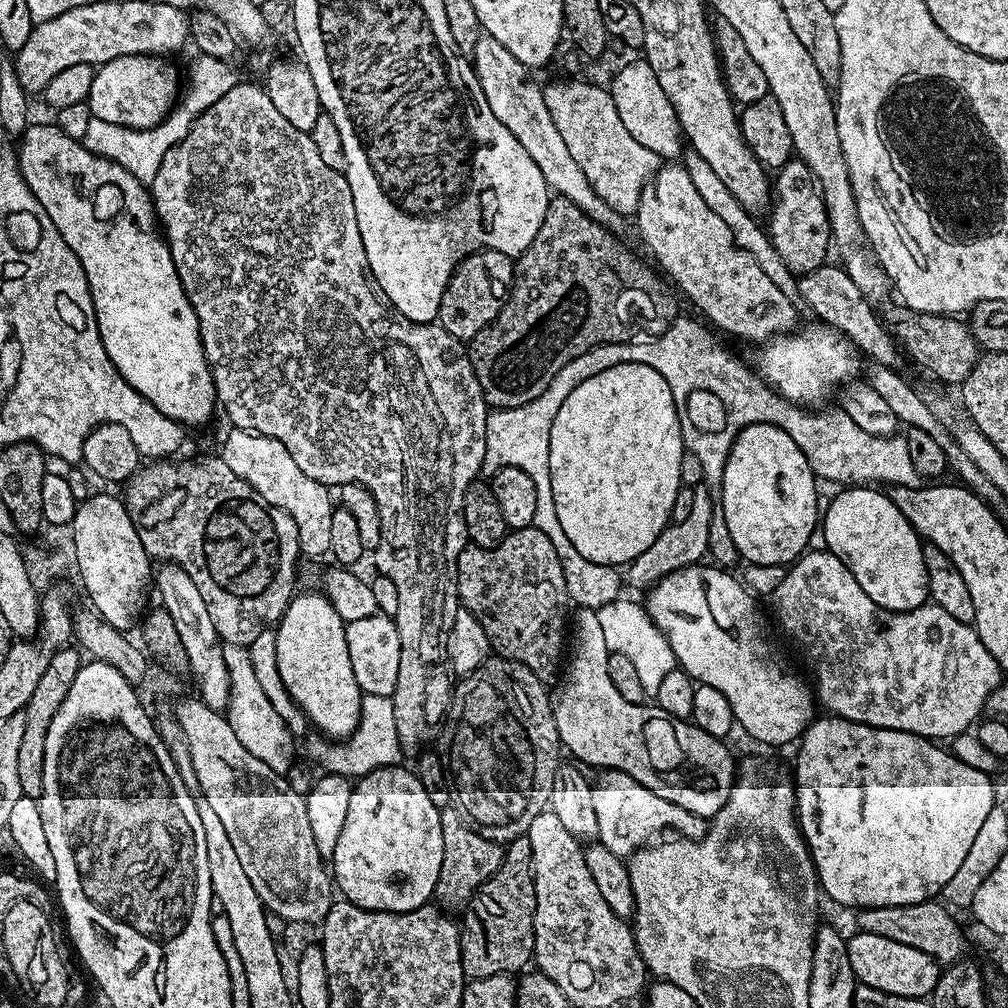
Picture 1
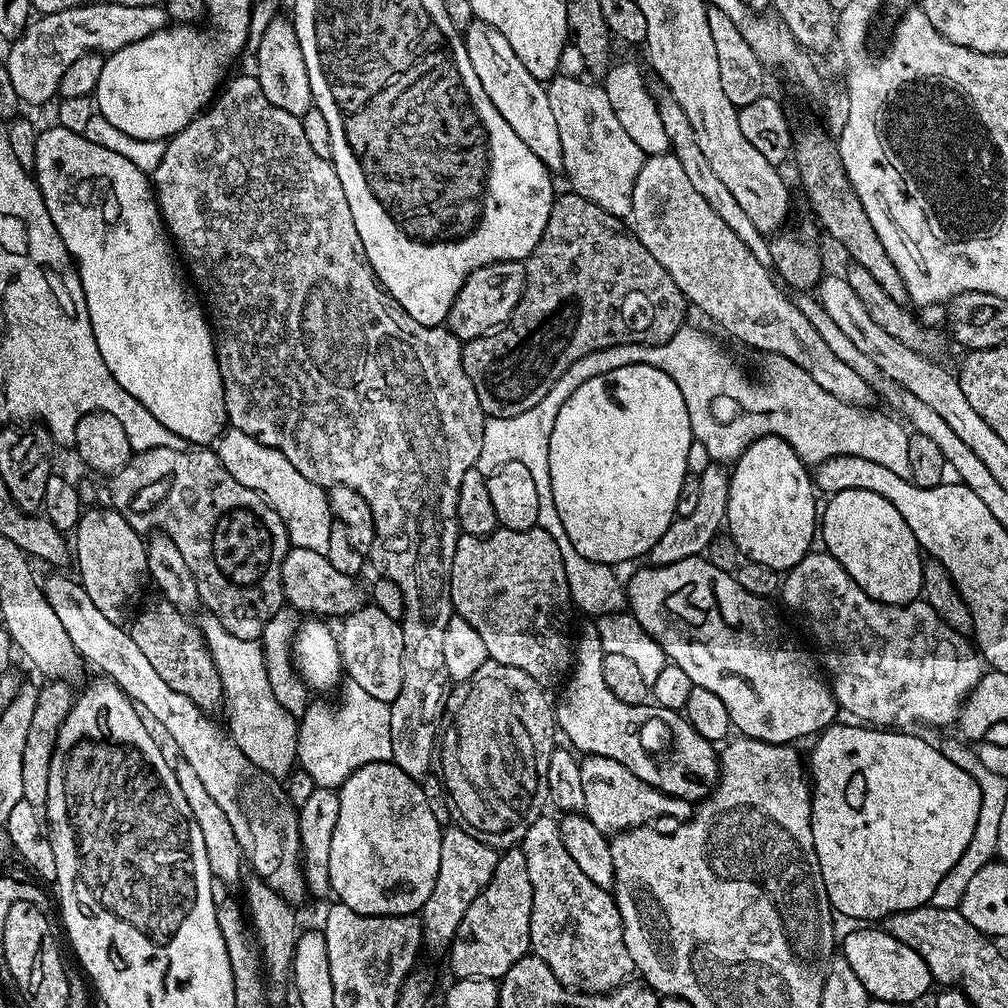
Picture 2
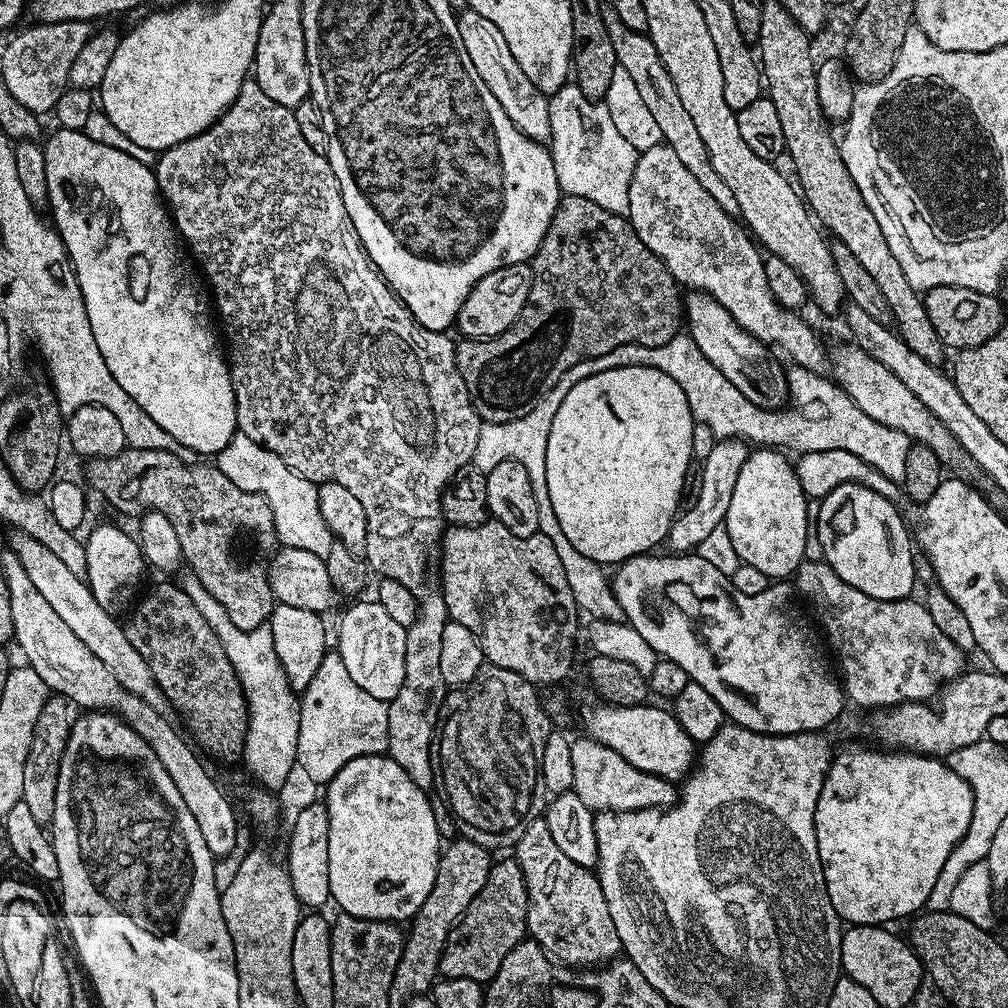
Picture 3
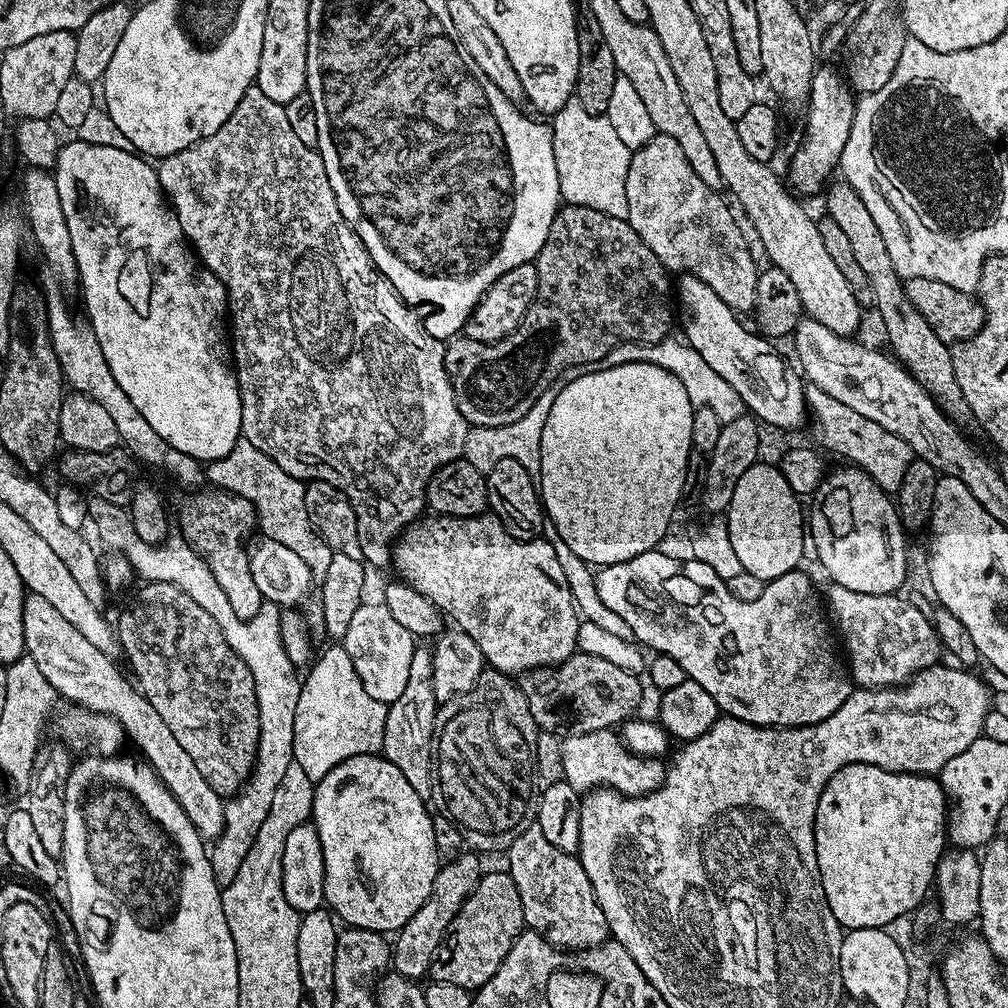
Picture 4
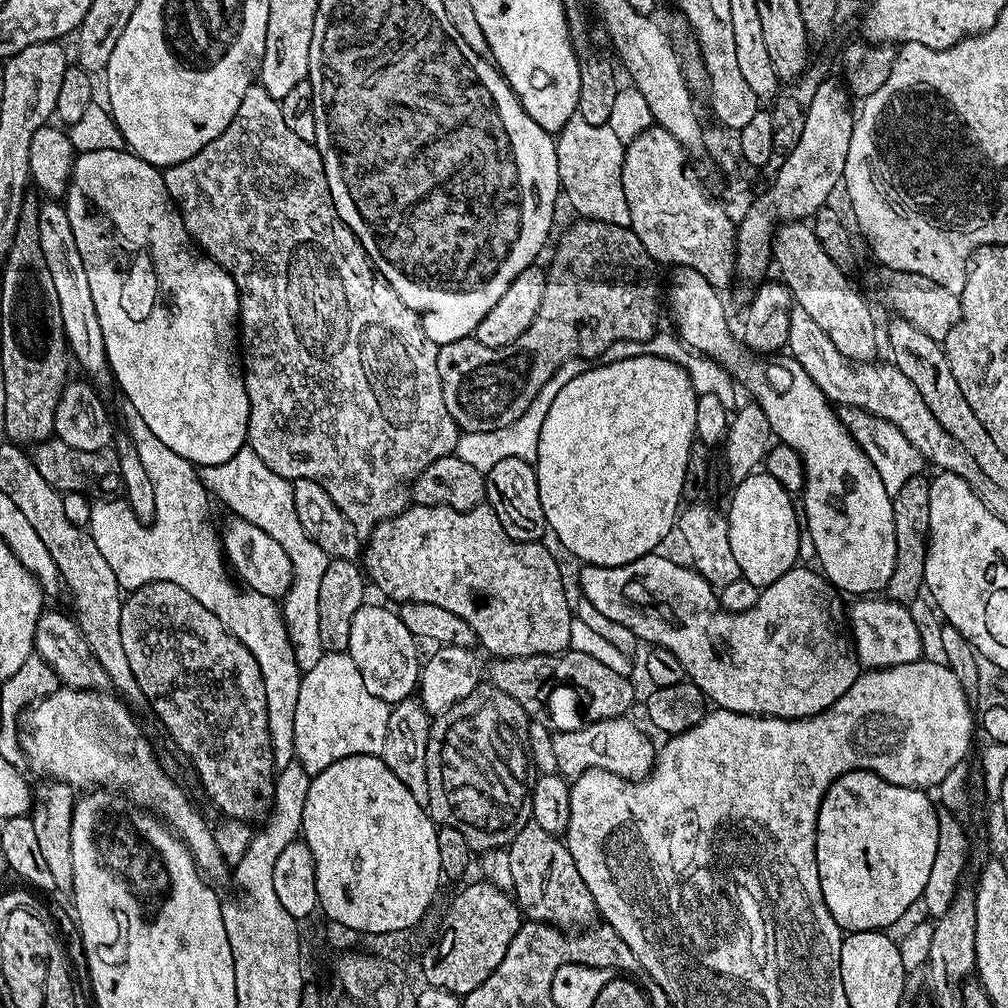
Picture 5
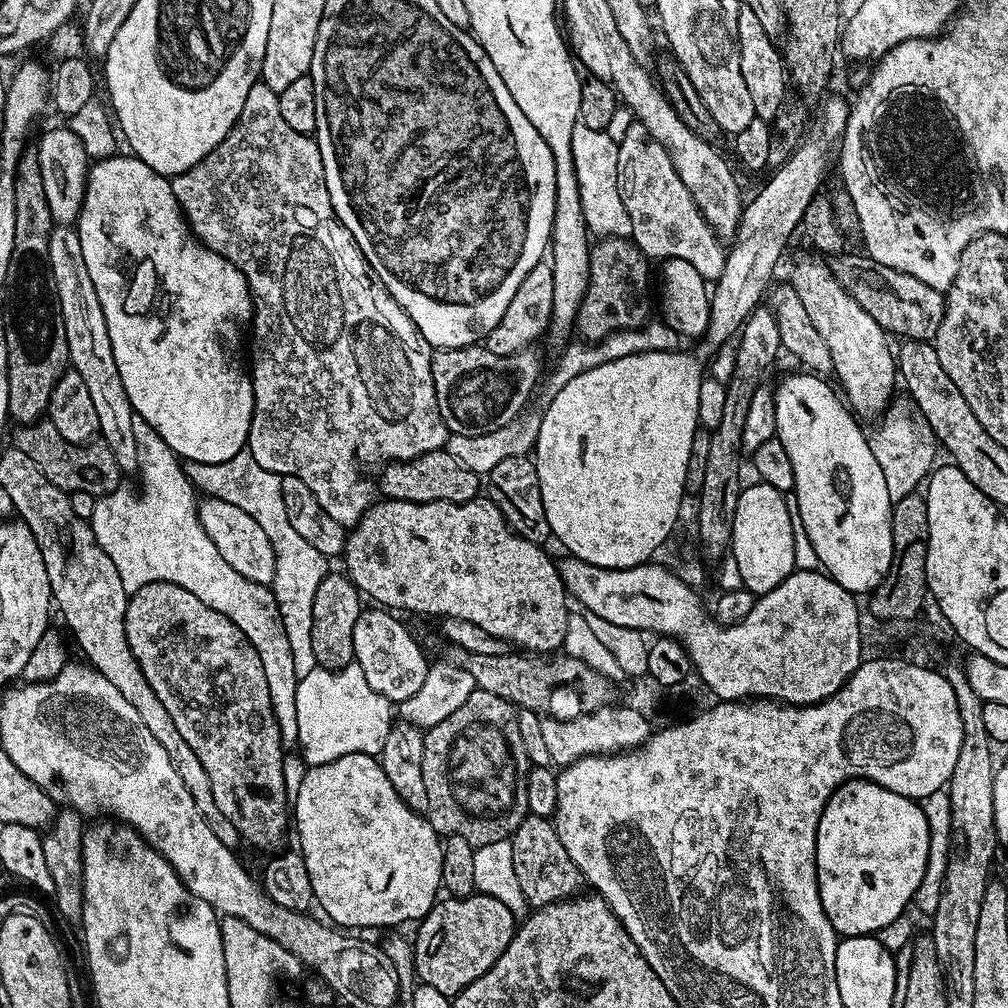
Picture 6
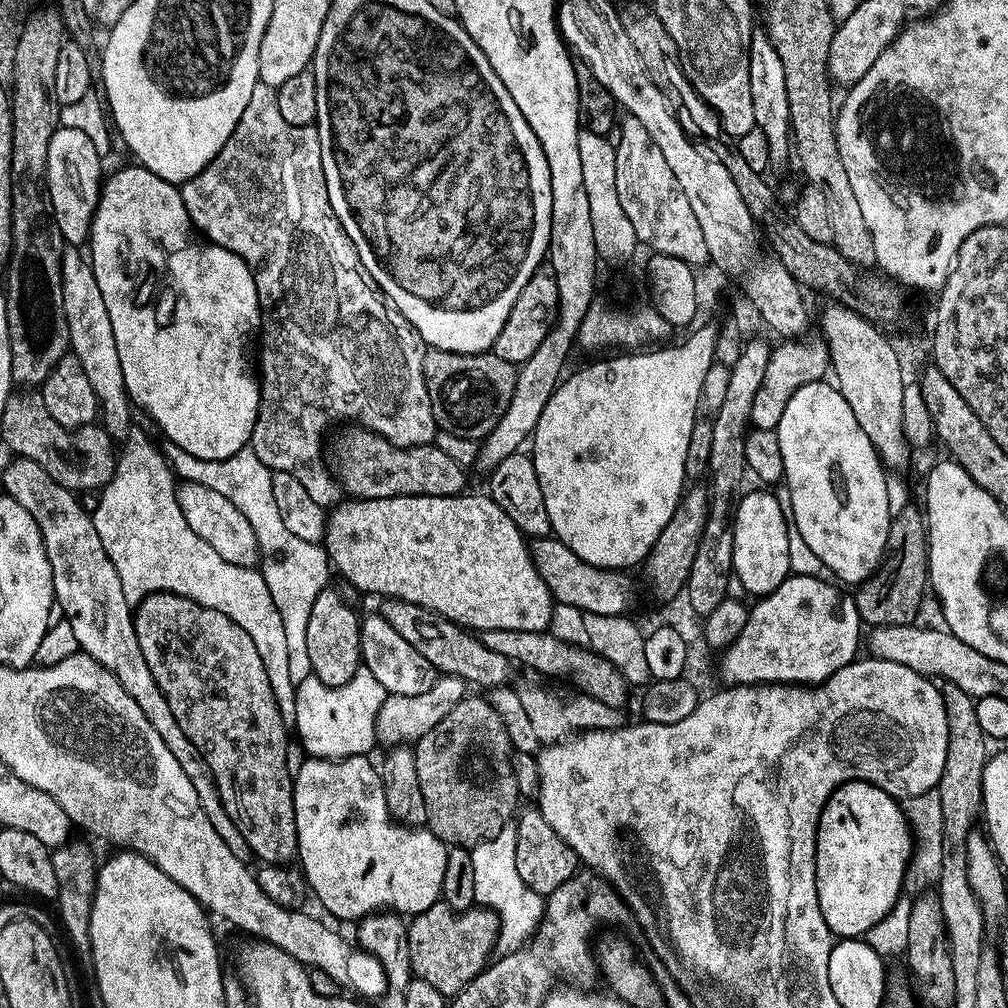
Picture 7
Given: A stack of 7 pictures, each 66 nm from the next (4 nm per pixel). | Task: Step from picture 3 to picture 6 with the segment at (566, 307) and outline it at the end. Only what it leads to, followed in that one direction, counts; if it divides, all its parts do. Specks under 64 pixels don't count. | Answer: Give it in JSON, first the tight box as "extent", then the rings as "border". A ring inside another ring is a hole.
{"extent":[433,236,654,436],"border":[[[605,236],[591,245],[588,289],[575,326],[585,341],[595,342],[612,332],[641,328],[649,323],[648,311],[651,308],[653,311],[654,300],[648,297],[648,264],[649,257],[631,239]],[[479,343],[471,344],[469,348],[442,348],[433,351],[434,394],[438,398],[438,410],[446,422],[449,433],[467,436],[486,434],[493,432],[495,428],[506,426],[511,420],[521,415],[529,407],[528,399],[531,398],[532,391],[535,388],[537,391],[542,380],[542,374],[540,378],[540,356],[532,351],[536,350],[525,350],[503,356],[502,354],[490,354],[490,350]]]}

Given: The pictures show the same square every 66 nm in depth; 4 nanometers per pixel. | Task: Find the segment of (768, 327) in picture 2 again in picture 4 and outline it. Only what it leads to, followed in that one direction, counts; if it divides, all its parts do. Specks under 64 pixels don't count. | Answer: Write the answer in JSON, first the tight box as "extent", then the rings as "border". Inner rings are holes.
{"extent":[626,135,758,313],"border":[[[654,135],[640,149],[633,151],[632,161],[630,162],[630,170],[626,174],[626,202],[628,203],[628,224],[638,234],[638,238],[642,238],[642,242],[646,242],[646,246],[650,246],[650,250],[654,250],[654,254],[664,267],[672,274],[687,274],[698,278],[702,282],[706,282],[706,286],[710,286],[710,290],[714,290],[714,294],[718,294],[718,298],[722,298],[722,302],[726,302],[726,306],[735,308],[737,313],[751,313],[756,307],[756,278],[758,275],[758,267],[756,268],[756,260],[752,257],[752,252],[748,249],[748,240],[744,237],[744,232],[740,229],[740,224],[736,221],[737,213],[728,209],[726,201],[720,197],[721,193],[717,189],[706,186],[706,182],[702,182],[702,178],[698,178],[698,174],[694,174],[694,170],[690,167],[690,162],[686,162],[686,154],[682,154],[682,149],[678,147],[678,142],[674,142],[674,138],[669,136]]]}

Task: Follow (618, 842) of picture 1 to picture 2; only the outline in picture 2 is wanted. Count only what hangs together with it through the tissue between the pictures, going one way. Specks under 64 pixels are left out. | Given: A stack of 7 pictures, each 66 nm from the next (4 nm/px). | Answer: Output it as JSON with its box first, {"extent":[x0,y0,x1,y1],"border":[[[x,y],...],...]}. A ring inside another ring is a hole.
{"extent":[580,755,693,834],"border":[[[585,755],[580,760],[582,770],[582,790],[586,793],[586,802],[582,812],[590,822],[605,834],[626,832],[629,828],[651,825],[659,816],[677,816],[683,822],[693,815],[693,801],[674,798],[638,778],[638,774],[630,774],[622,762],[614,762],[614,758]]]}

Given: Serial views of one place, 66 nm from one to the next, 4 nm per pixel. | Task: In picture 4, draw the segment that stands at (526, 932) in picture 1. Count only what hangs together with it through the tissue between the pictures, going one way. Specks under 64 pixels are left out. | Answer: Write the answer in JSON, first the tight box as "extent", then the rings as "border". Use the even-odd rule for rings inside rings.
{"extent":[430,870,525,990],"border":[[[507,870],[500,872],[485,871],[475,890],[462,902],[462,910],[448,927],[448,933],[432,959],[430,976],[433,981],[450,982],[469,990],[481,988],[502,966],[510,946],[525,931],[522,898],[518,898],[518,886]]]}

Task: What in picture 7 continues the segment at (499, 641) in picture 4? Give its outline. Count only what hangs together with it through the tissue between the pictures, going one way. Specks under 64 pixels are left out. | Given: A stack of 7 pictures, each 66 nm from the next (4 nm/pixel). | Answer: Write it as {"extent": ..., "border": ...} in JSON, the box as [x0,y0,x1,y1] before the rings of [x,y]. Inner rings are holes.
{"extent":[325,495,554,633],"border":[[[491,495],[468,496],[395,496],[394,498],[378,498],[377,500],[357,500],[349,499],[331,509],[326,520],[325,543],[328,559],[331,567],[336,568],[348,579],[347,583],[361,594],[373,592],[379,598],[391,598],[394,600],[405,600],[421,604],[431,612],[441,612],[447,620],[453,620],[455,624],[469,630],[482,633],[488,630],[512,630],[512,631],[536,631],[543,632],[551,625],[554,601],[552,592],[546,582],[543,581],[542,574],[538,572],[532,561],[529,541],[523,532],[510,522],[510,514],[502,510],[492,501]]]}

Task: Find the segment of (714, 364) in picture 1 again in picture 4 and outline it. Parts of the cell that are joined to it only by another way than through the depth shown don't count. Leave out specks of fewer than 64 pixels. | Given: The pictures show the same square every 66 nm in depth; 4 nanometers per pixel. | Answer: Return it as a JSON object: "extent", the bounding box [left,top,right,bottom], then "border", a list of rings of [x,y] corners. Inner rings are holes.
{"extent":[463,338,914,494],"border":[[[669,338],[657,344],[619,344],[617,348],[610,350],[606,364],[607,366],[618,366],[631,360],[657,364],[680,379],[682,386],[686,386],[686,394],[690,394],[690,402],[696,408],[714,410],[714,414],[718,414],[721,422],[736,420],[745,415],[744,403],[734,390],[734,386],[730,386],[730,382],[726,382],[726,378],[722,378],[722,374],[714,374],[714,370],[710,370],[710,366],[706,366],[706,362],[702,358],[702,354],[698,354],[698,350],[694,350],[687,342],[677,340]],[[577,364],[574,368],[568,368],[556,379],[556,383],[542,390],[542,398],[518,418],[518,422],[510,422],[506,426],[490,426],[489,428],[469,427],[463,459],[470,462],[479,472],[487,473],[495,464],[502,462],[502,458],[514,458],[526,466],[526,470],[532,477],[540,474],[540,447],[542,446],[542,426],[546,426],[546,414],[550,414],[550,406],[554,398],[558,398],[561,388],[565,388],[574,378],[582,378],[582,374],[589,372],[589,365]],[[805,387],[804,398],[808,402],[810,420],[816,423],[816,428],[820,431],[821,442],[826,447],[833,448],[838,455],[845,456],[848,459],[845,461],[864,469],[883,492],[895,494],[902,486],[902,478],[914,459],[914,453],[908,443],[890,434],[890,430],[882,430],[878,422],[870,422],[857,411],[850,410],[835,398],[830,398],[823,390]]]}

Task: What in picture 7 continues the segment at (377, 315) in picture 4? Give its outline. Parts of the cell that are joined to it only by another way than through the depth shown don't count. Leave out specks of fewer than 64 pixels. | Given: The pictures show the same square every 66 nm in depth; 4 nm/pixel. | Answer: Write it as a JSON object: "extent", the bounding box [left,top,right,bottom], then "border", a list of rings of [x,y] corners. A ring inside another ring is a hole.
{"extent":[180,102,438,510],"border":[[[275,102],[258,104],[248,104],[246,110],[242,110],[242,118],[233,130],[232,137],[224,143],[219,154],[199,174],[182,185],[180,193],[182,194],[182,202],[186,202],[186,210],[190,214],[195,231],[199,232],[205,240],[211,240],[213,244],[238,254],[238,258],[245,260],[254,273],[254,282],[260,295],[260,307],[263,312],[262,331],[258,336],[258,344],[260,340],[260,368],[258,364],[260,413],[252,431],[250,447],[272,472],[294,474],[294,478],[298,478],[298,482],[302,482],[302,486],[306,486],[310,498],[314,498],[314,502],[318,502],[318,506],[328,510],[339,505],[342,500],[342,489],[335,475],[330,474],[325,461],[324,464],[320,461],[320,435],[331,424],[337,423],[336,425],[339,425],[341,422],[351,422],[353,425],[369,428],[370,431],[377,432],[385,440],[396,444],[399,448],[417,448],[419,444],[432,444],[435,441],[438,429],[434,410],[430,406],[430,394],[426,390],[426,382],[422,374],[425,349],[423,347],[416,348],[417,341],[414,339],[412,329],[408,327],[407,320],[393,315],[390,311],[389,301],[374,282],[374,278],[366,269],[360,267],[360,261],[354,258],[354,249],[350,238],[345,234],[344,228],[338,222],[338,218],[330,206],[326,178],[322,170],[322,146],[320,145],[319,132],[312,126],[299,128],[285,124],[282,114],[278,114],[278,106]],[[278,126],[280,127],[280,136],[264,137],[263,128],[272,132]]]}

